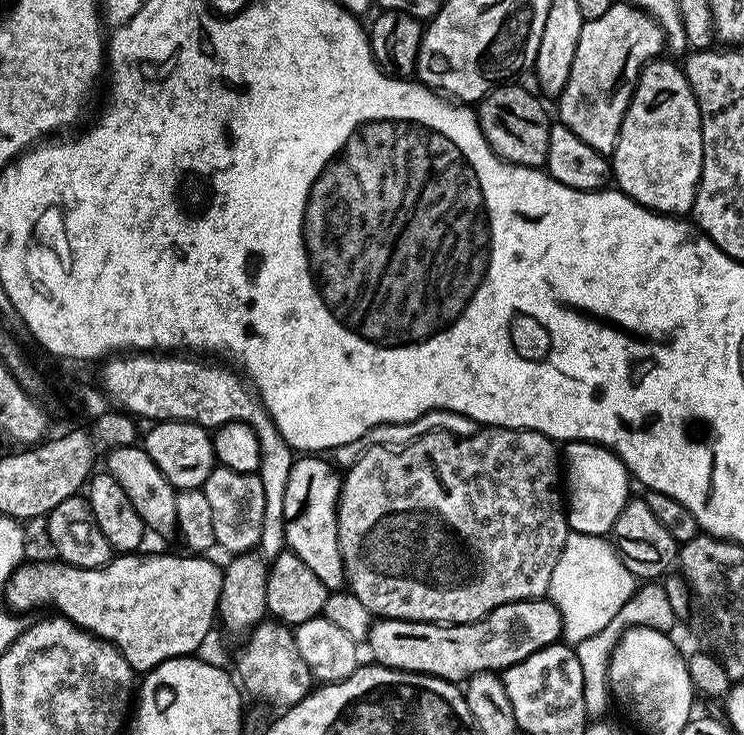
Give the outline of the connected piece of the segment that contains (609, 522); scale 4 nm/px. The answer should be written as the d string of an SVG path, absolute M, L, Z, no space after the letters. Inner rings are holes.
M569 440L562 448L562 480L566 485L566 511L569 529L591 536L607 537L611 533L614 522L618 522L618 514L622 514L622 510L630 499L628 467L616 457L615 452L610 448L604 448L601 444L591 444L589 440Z

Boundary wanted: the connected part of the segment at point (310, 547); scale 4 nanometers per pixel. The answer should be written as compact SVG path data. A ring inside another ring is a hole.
M304 454L293 459L284 503L286 545L295 556L302 558L302 562L306 562L306 566L310 566L310 570L314 570L314 574L318 574L320 581L329 590L340 590L346 584L336 521L342 476L335 463L324 459L320 454Z

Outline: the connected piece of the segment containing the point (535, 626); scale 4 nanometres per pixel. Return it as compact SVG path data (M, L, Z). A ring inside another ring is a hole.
M519 600L490 610L481 620L470 620L463 625L464 632L451 632L452 628L443 624L427 624L421 620L377 619L368 630L366 648L372 651L371 659L383 668L397 668L399 672L422 672L425 676L437 676L453 682L467 681L468 677L479 672L495 672L530 658L538 650L557 643L562 636L562 618L551 600Z

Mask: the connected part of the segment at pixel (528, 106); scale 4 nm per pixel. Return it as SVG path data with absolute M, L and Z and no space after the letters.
M509 82L492 89L476 106L477 120L491 150L500 159L524 168L541 169L549 149L551 118L528 90Z

